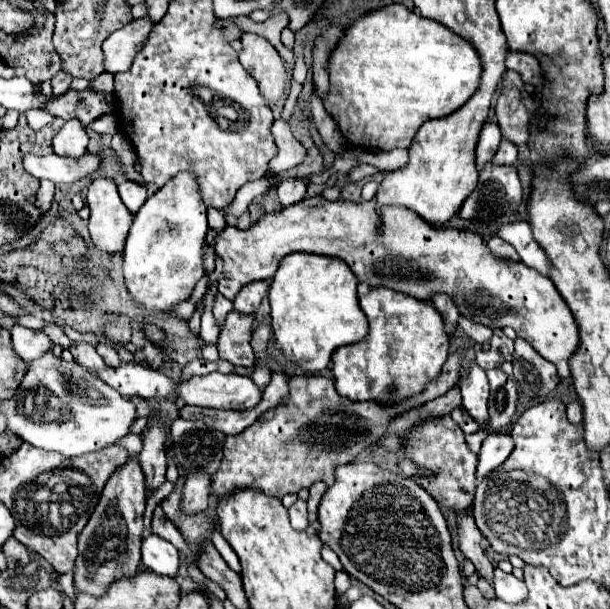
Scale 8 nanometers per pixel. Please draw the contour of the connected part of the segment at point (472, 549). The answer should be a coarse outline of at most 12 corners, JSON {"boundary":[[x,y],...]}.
{"boundary":[[470,510],[458,514],[462,554],[476,566],[492,582],[494,566],[482,550]]}

